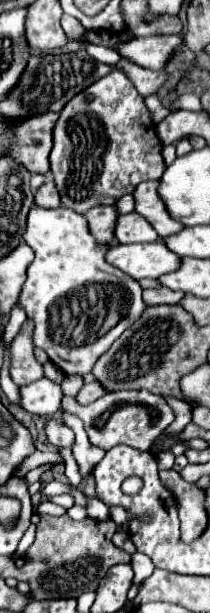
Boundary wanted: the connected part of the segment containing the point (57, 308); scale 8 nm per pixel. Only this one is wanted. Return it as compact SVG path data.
M34 205L28 215L28 227L24 241L34 249L36 257L28 267L28 279L24 283L20 303L26 315L34 319L34 345L44 349L65 374L84 376L92 371L96 359L110 349L110 345L144 313L146 303L142 299L142 287L128 273L106 261L110 243L98 243L86 223L86 217L66 207L44 209Z

